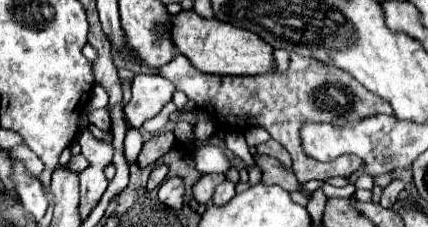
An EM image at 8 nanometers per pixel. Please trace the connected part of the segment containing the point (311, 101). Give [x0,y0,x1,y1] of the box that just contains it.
[160,53,394,183]

